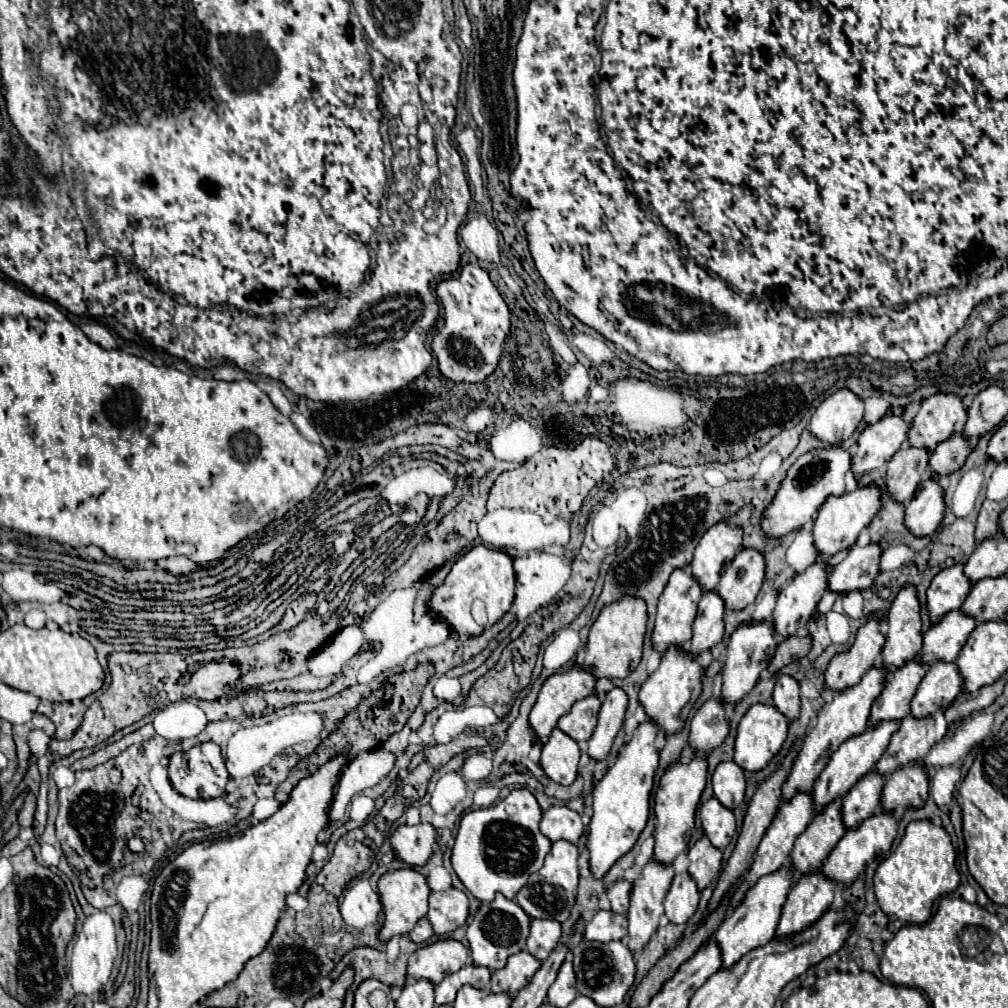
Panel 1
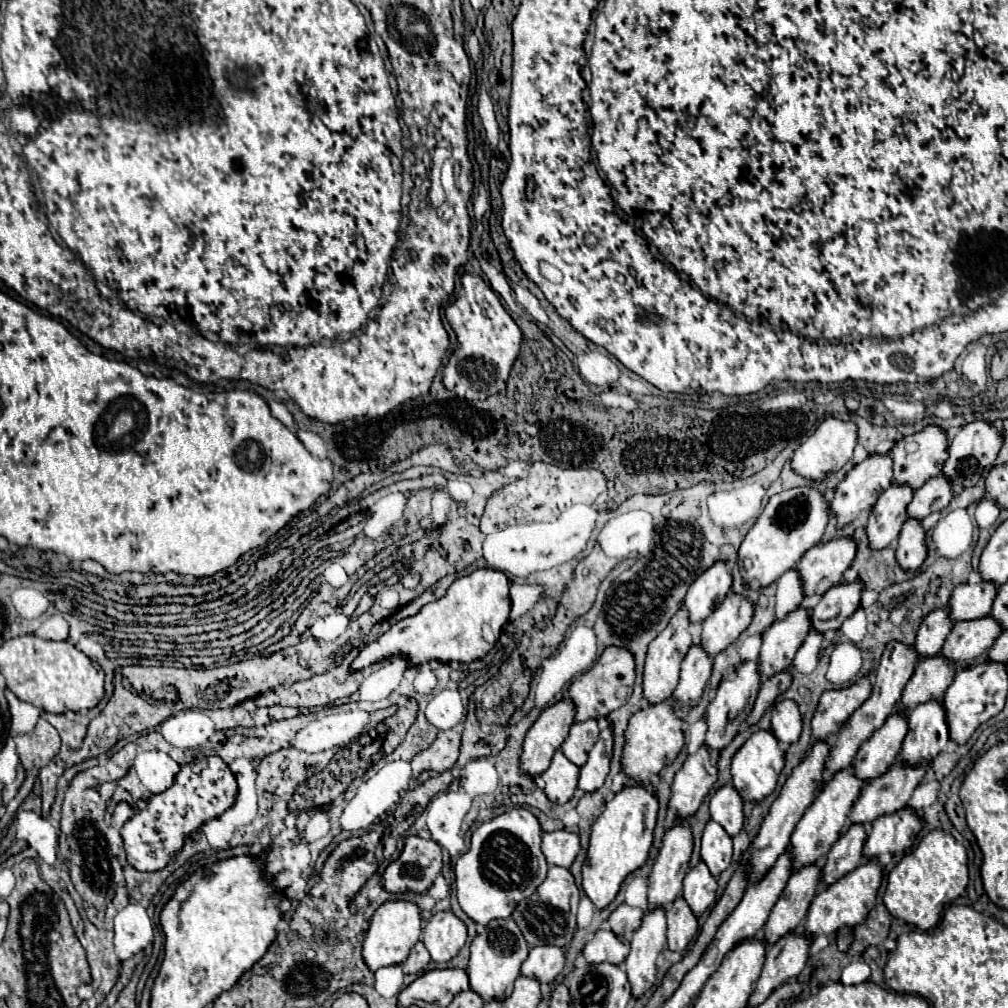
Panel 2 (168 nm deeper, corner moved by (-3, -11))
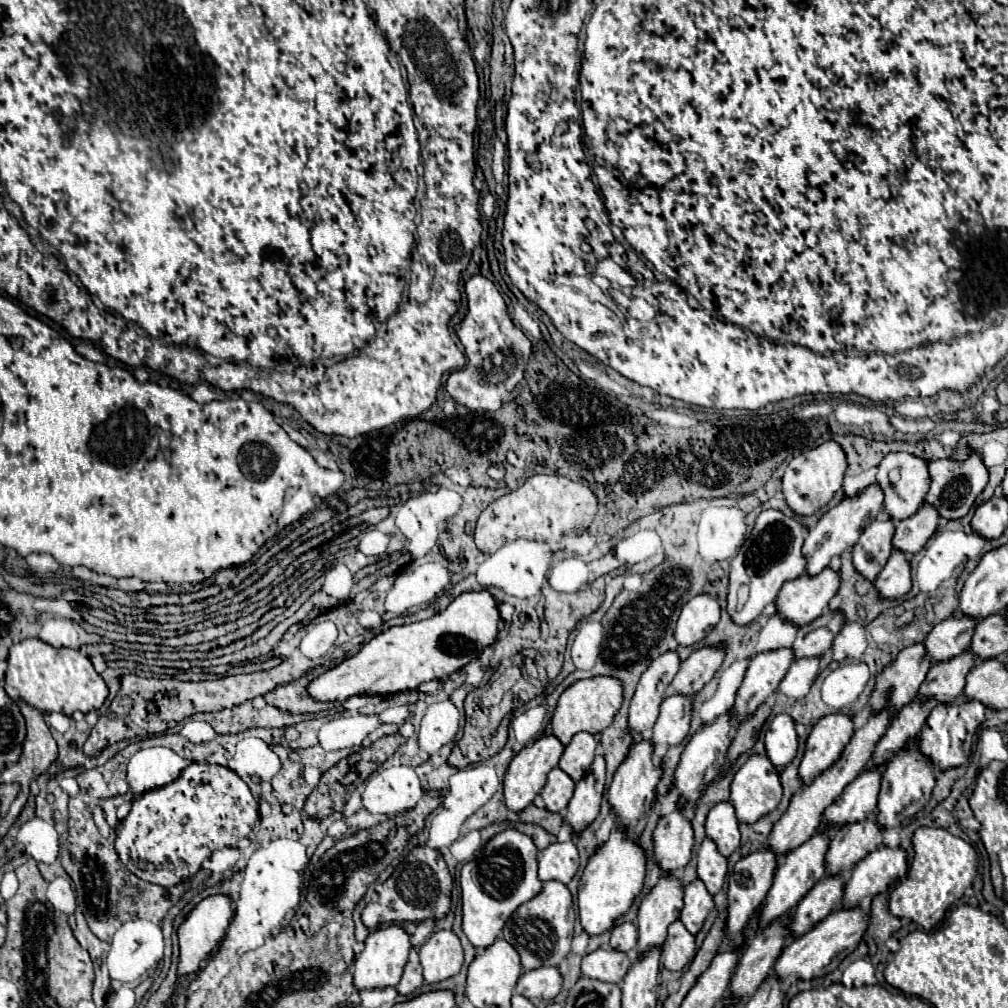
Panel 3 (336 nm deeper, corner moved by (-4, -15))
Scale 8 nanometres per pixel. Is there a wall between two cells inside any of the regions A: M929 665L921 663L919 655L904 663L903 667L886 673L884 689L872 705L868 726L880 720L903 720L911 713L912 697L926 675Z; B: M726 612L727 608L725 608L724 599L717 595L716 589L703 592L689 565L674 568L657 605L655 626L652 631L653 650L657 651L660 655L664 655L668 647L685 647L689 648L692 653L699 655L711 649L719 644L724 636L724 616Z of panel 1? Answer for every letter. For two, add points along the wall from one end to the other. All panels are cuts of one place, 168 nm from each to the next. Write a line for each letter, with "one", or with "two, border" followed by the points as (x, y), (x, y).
A: one
B: two, border (703, 592), (693, 619), (692, 635), (687, 645), (688, 647)

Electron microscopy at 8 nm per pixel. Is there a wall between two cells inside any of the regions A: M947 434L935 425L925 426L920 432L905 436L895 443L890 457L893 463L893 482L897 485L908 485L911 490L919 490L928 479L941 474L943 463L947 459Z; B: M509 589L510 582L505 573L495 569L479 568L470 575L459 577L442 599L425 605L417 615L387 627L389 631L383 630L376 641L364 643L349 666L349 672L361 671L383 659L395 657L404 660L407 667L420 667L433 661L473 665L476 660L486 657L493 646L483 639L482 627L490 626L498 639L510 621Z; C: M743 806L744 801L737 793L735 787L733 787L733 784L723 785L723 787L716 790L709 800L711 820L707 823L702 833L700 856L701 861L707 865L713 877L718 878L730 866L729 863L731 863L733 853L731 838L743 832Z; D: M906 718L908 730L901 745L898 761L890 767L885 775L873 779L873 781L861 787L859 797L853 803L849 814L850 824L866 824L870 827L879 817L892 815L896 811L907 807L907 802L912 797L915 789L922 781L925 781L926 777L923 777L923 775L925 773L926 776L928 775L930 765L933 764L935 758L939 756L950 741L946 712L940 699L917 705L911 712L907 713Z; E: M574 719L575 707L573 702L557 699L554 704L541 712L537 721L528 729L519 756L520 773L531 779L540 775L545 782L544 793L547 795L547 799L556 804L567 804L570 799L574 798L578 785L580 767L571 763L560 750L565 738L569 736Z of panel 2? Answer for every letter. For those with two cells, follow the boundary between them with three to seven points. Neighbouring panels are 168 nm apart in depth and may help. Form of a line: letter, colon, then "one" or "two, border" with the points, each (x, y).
A: one
B: one
C: two, border (711, 820), (714, 820), (731, 837)
D: two, border (898, 759), (906, 766), (922, 766), (927, 770)
E: two, border (559, 750), (552, 755), (550, 763), (541, 775)

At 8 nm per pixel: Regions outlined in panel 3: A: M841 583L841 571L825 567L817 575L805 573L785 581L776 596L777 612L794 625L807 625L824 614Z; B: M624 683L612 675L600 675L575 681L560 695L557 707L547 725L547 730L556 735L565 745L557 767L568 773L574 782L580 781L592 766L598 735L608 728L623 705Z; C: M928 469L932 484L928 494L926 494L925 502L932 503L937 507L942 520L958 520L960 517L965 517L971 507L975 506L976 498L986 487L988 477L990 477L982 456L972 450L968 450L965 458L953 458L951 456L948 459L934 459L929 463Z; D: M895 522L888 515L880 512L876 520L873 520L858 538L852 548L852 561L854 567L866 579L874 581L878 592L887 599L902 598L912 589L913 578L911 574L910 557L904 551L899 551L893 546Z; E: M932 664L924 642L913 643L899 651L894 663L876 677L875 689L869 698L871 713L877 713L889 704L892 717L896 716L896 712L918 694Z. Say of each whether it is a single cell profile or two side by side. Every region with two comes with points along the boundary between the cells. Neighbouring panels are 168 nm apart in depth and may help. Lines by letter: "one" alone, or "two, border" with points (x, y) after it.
A: one
B: two, border (597, 735), (591, 732), (580, 731), (567, 745)
C: one
D: two, border (894, 548), (884, 564), (874, 580)
E: one

